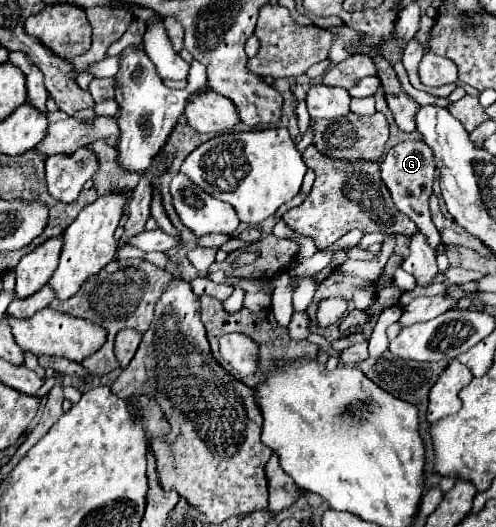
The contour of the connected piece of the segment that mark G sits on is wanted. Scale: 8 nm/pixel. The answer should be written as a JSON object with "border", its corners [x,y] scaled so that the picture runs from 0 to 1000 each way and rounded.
{"border":[[[815,268],[794,275],[774,306],[766,309],[766,336],[774,343],[774,351],[782,355],[794,389],[802,393],[806,404],[823,408],[845,436],[857,446],[865,465],[881,478],[887,461],[887,444],[883,442],[875,423],[867,419],[867,397],[863,397],[863,378],[871,370],[871,343],[875,343],[875,290],[867,287],[867,279],[855,268]]]}

